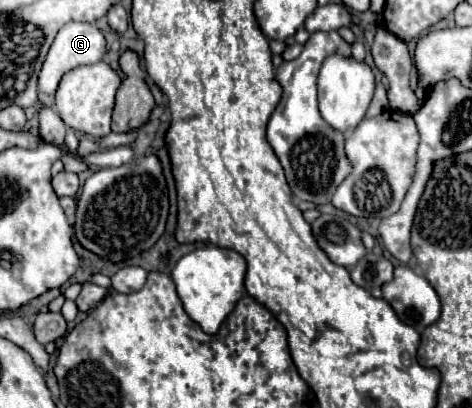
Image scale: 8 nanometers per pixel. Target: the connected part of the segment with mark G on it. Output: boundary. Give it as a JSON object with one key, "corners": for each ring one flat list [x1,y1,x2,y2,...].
{"corners":[[67,23,55,37,49,53,47,53,47,59,41,67,41,75,39,75,39,91,41,93,47,93,47,95,53,95,61,77,71,71,73,67,79,67,79,65,93,65,93,63,99,63,103,59,103,55,107,53,107,43,105,43,105,37,103,33,91,25,91,23]]}

